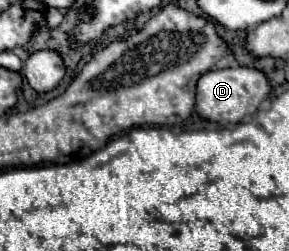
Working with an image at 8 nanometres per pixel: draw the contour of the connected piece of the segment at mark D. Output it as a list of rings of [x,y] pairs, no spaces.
[[[230,66],[224,70],[206,72],[198,78],[198,94],[196,94],[196,112],[198,116],[216,122],[216,124],[238,124],[244,116],[252,116],[258,110],[258,104],[268,98],[270,84],[268,78],[254,68]]]

